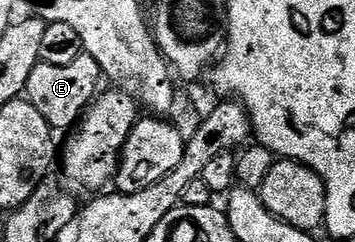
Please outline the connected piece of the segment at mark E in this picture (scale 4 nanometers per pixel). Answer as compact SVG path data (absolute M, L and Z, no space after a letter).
M83 52L70 64L55 65L38 61L36 68L32 68L32 76L28 76L25 99L44 116L51 131L69 131L77 127L81 117L86 113L91 102L99 93L98 81L103 81L104 75L100 64L92 60L92 56Z

